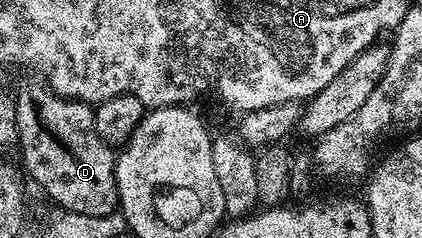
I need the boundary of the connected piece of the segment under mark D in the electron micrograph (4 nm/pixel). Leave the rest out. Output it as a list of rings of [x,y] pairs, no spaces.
[[[26,75],[18,85],[16,102],[18,106],[18,139],[22,145],[22,161],[30,177],[55,201],[59,210],[76,212],[80,215],[104,216],[119,208],[117,179],[115,177],[116,153],[111,146],[96,135],[94,109],[87,102],[74,101],[54,92],[38,75]]]

